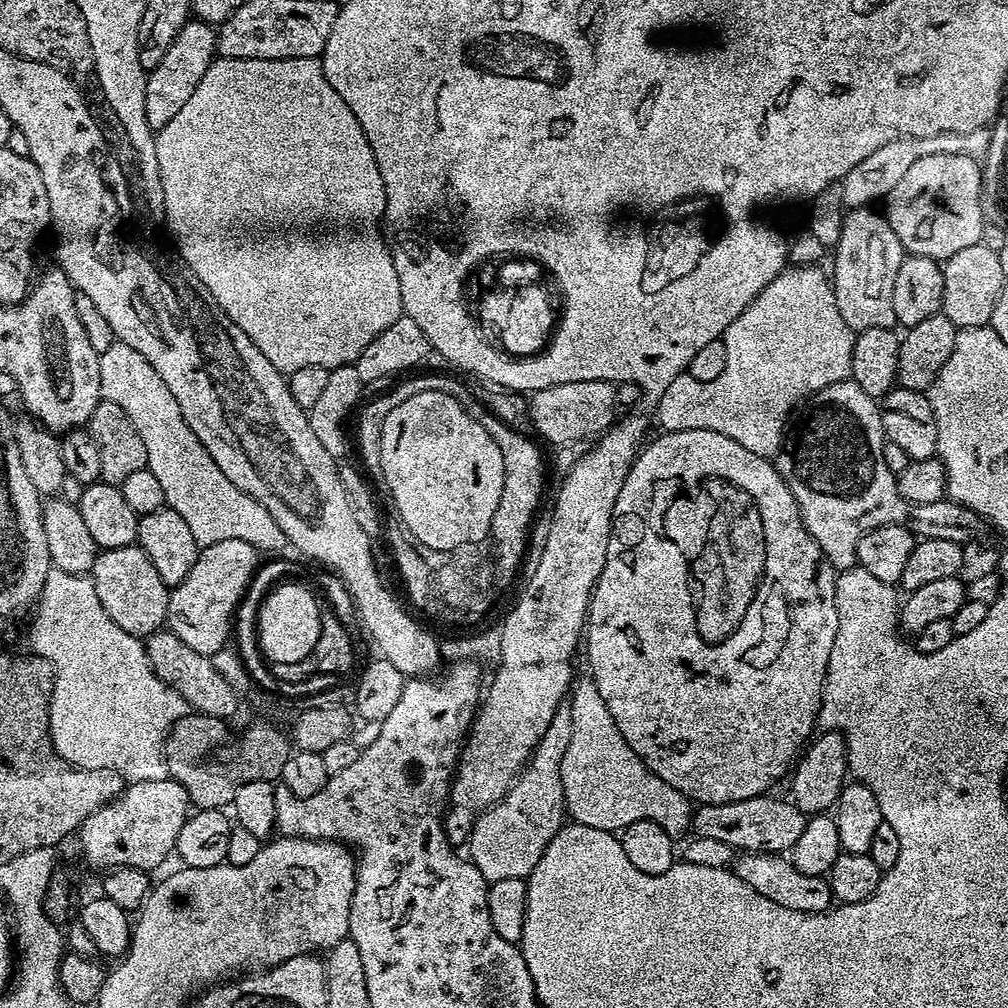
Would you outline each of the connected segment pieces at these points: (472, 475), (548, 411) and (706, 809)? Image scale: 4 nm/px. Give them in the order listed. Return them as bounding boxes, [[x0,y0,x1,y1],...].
[[380,390,503,548],[528,380,618,444],[692,794,808,854]]

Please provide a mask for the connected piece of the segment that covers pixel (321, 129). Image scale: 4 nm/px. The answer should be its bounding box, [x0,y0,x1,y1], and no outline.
[155,58,403,374]

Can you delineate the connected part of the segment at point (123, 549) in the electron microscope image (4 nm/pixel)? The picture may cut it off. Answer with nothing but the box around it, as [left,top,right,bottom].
[90,544,170,638]

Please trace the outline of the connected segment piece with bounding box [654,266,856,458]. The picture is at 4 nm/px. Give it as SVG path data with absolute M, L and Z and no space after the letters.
M820 266L785 267L774 282L763 288L758 298L754 298L754 302L750 302L734 322L730 322L722 337L726 346L726 370L722 370L714 382L698 382L698 378L681 374L664 388L662 398L654 406L656 420L664 432L714 430L718 434L726 434L726 438L734 438L738 446L746 446L746 450L754 454L775 457L786 439L788 411L818 390L839 380L847 380L852 375L856 333L846 326L842 314L838 314L832 281L829 273L822 269Z

